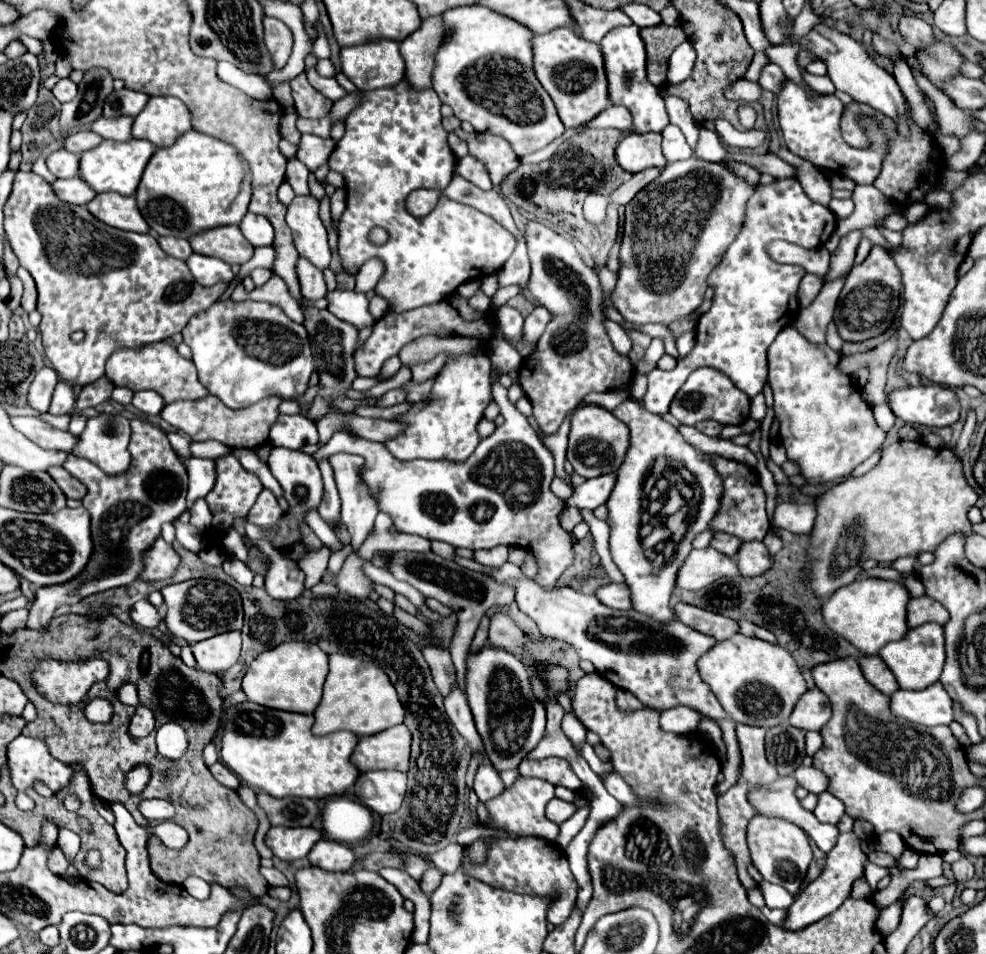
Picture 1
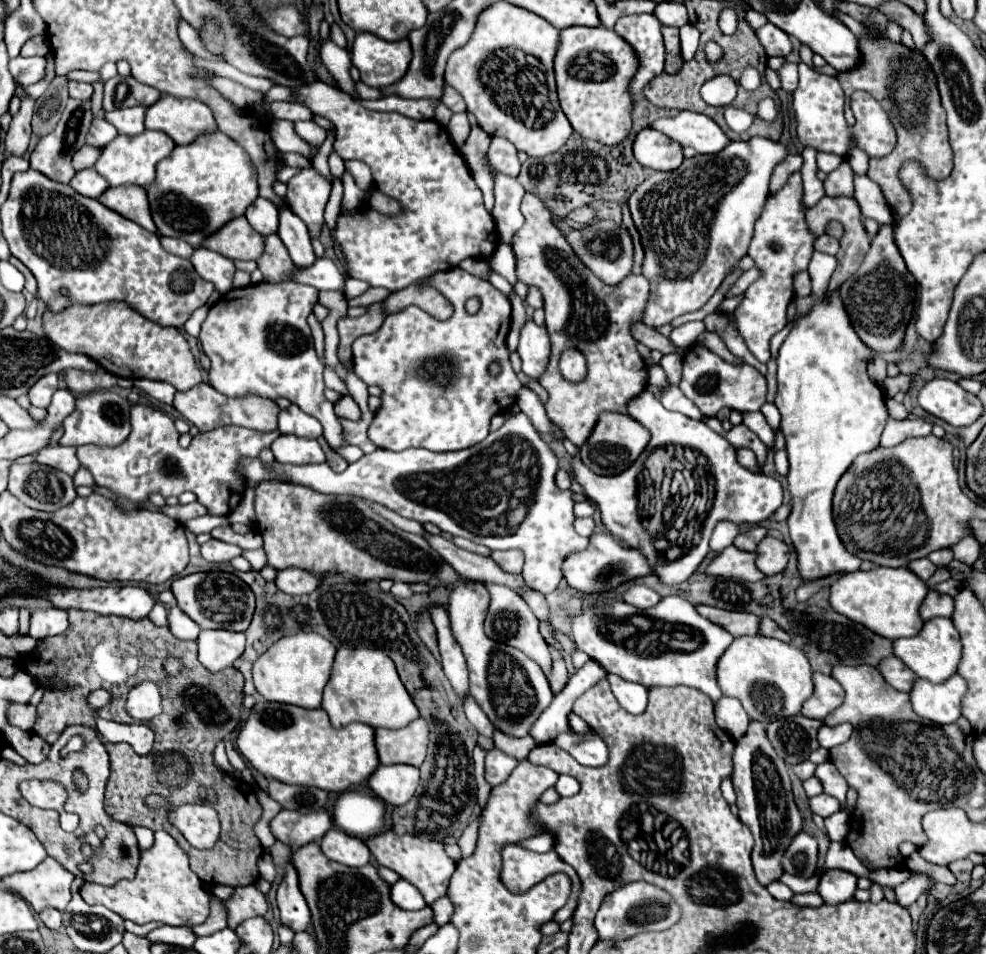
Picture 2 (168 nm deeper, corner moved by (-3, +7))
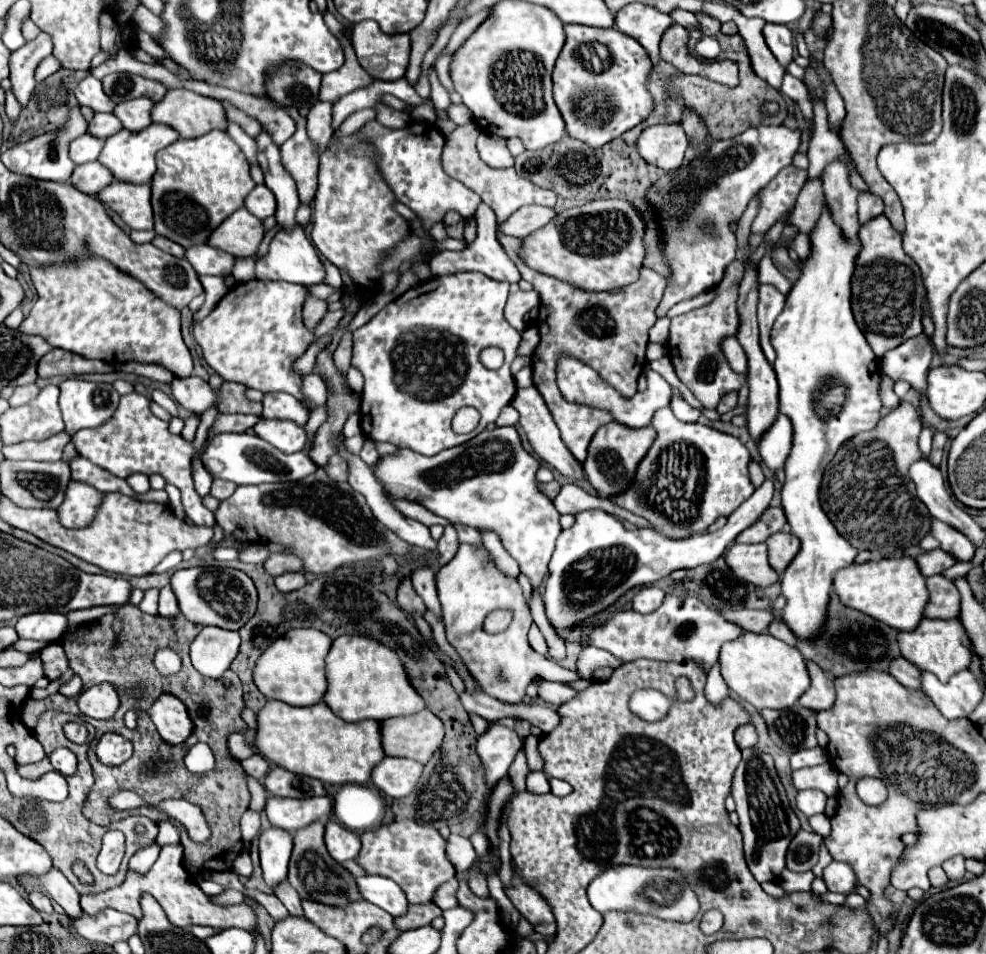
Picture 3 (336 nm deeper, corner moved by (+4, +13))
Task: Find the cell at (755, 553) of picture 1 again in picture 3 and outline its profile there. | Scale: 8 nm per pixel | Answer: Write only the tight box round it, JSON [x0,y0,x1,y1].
[765,533,799,573]

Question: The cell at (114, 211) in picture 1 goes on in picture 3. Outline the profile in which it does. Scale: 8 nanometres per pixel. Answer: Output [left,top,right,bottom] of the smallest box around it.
[99,179,153,229]

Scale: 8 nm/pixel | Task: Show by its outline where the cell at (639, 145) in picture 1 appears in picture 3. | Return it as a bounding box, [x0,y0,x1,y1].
[637,123,689,171]

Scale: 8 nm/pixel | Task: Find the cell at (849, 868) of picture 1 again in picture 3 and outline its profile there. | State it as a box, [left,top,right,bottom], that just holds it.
[821,861,857,893]

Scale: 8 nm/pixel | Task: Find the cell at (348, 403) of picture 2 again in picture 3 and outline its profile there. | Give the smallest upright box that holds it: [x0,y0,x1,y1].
[333,333,352,375]

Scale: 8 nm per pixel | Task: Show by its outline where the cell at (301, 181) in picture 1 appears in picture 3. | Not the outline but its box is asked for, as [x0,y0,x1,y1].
[227,123,259,165]

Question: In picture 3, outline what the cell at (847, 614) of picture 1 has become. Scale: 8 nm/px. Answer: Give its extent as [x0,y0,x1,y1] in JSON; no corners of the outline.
[833,557,929,631]

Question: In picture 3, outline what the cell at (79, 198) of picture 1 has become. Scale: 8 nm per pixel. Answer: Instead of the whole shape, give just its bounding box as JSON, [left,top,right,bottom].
[71,161,113,195]

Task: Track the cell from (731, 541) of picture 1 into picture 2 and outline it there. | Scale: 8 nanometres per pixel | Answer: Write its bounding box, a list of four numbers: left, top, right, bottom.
[734,527,768,551]

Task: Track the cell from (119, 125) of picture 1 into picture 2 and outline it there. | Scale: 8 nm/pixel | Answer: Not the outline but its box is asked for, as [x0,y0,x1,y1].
[106,107,148,135]

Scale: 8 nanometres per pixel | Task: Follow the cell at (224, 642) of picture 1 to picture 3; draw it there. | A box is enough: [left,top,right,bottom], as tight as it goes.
[191,627,239,677]

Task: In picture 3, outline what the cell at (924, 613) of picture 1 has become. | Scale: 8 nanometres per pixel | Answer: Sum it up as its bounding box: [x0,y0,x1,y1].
[923,575,959,619]

